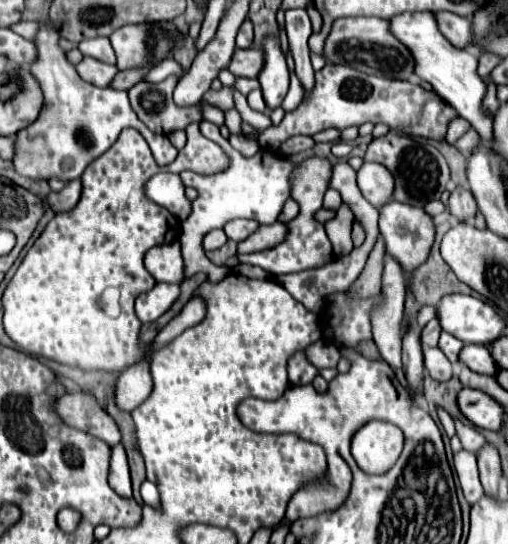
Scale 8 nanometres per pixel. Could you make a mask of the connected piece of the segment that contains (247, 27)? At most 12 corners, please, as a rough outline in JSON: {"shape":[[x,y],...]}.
{"shape":[[245,20],[237,32],[237,48],[253,44],[253,24]]}

